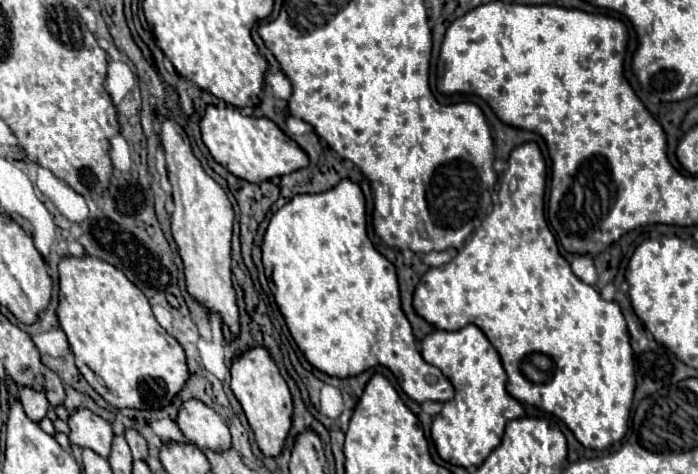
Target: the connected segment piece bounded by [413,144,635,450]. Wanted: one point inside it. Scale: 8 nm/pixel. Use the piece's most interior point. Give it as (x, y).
(566, 351)

